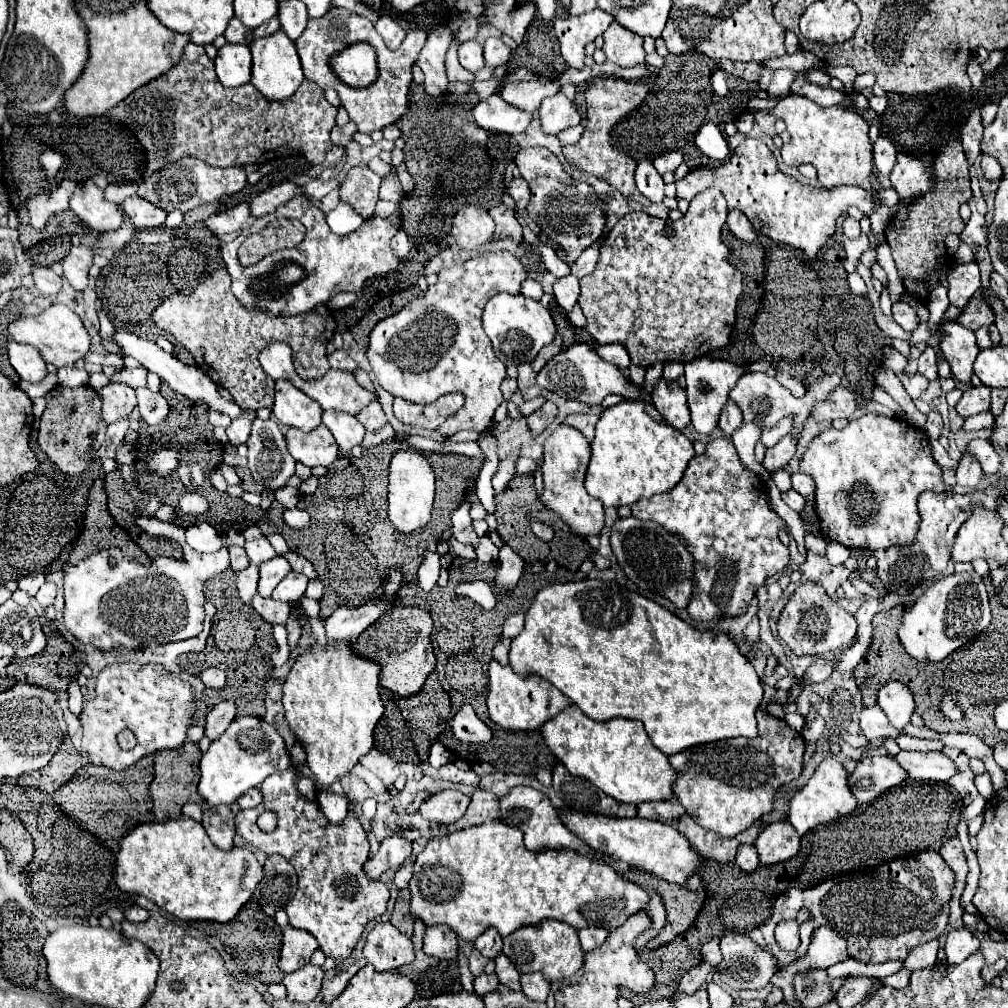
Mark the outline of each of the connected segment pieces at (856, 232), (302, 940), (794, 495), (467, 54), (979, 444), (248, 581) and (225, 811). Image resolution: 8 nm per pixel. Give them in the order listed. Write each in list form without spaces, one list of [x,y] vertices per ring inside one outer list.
[[[845,215],[845,219],[843,219],[843,233],[845,233],[845,237],[859,237],[861,235],[859,221],[855,221],[849,215]]]
[[[287,925],[283,929],[283,949],[281,949],[281,959],[279,959],[281,971],[289,973],[289,971],[301,969],[305,963],[309,963],[317,947],[319,945],[313,935],[309,935],[303,929],[295,929]]]
[[[789,489],[787,493],[783,493],[783,501],[785,501],[791,509],[795,509],[797,513],[801,513],[801,509],[805,507],[805,499],[803,499],[795,489]]]
[[[465,41],[463,45],[459,45],[459,63],[467,69],[467,71],[481,71],[485,67],[485,59],[483,59],[483,47],[477,41]]]
[[[985,439],[971,441],[965,453],[973,453],[979,459],[985,475],[991,475],[991,473],[995,473],[999,469],[999,451]]]
[[[249,565],[247,569],[237,573],[236,586],[243,603],[251,603],[253,595],[257,593],[257,581],[259,581],[259,567],[257,565]]]
[[[217,805],[213,809],[205,809],[201,825],[205,827],[209,839],[219,849],[231,849],[233,847],[233,835],[235,835],[235,815],[231,813],[229,805]]]

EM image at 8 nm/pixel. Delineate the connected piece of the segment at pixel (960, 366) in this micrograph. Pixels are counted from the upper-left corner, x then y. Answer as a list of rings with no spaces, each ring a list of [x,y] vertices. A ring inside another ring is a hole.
[[[943,321],[941,327],[941,351],[951,365],[953,379],[959,383],[969,383],[973,373],[973,361],[979,353],[975,333],[957,321]]]

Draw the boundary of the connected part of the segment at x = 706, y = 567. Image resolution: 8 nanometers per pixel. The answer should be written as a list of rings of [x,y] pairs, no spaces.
[[[729,437],[711,439],[707,451],[689,461],[683,479],[669,493],[637,501],[631,511],[675,533],[695,557],[693,597],[687,611],[697,621],[741,615],[755,591],[787,565],[787,547],[779,541],[779,531],[789,527],[771,509],[765,481],[741,465]]]

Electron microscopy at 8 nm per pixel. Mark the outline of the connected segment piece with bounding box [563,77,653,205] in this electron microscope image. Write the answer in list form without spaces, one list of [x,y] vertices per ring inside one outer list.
[[[597,77],[597,79],[593,79],[593,83],[589,83],[589,87],[585,91],[587,127],[585,127],[581,139],[575,145],[563,145],[563,155],[565,155],[569,165],[607,181],[611,187],[621,191],[627,199],[633,199],[641,205],[649,205],[650,202],[635,187],[633,173],[635,173],[637,161],[633,157],[629,157],[627,153],[623,153],[621,149],[617,149],[617,145],[613,143],[613,127],[619,121],[623,121],[631,111],[635,111],[651,91],[653,91],[653,85],[643,83],[643,81],[631,83],[631,81],[617,79],[617,77]]]

